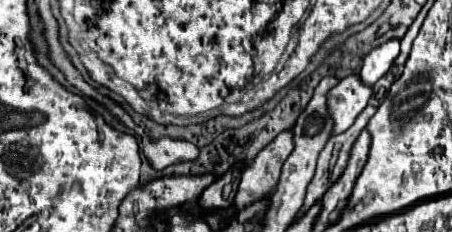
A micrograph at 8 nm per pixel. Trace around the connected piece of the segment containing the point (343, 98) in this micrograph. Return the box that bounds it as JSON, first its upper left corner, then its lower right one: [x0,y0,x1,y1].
[328,75,372,135]

